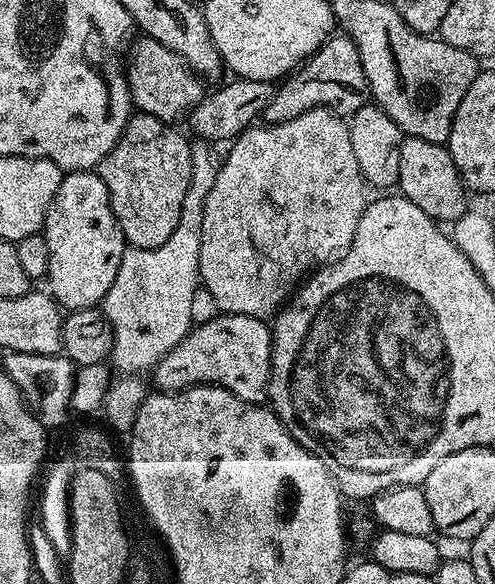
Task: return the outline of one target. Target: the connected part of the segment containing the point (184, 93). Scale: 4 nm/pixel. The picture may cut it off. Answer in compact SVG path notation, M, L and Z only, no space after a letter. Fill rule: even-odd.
M140 35L138 39L130 45L125 56L127 85L131 87L132 105L138 111L153 114L153 118L179 122L182 116L184 119L203 101L204 81L180 56L173 54L169 46L161 46L161 42L151 36Z

